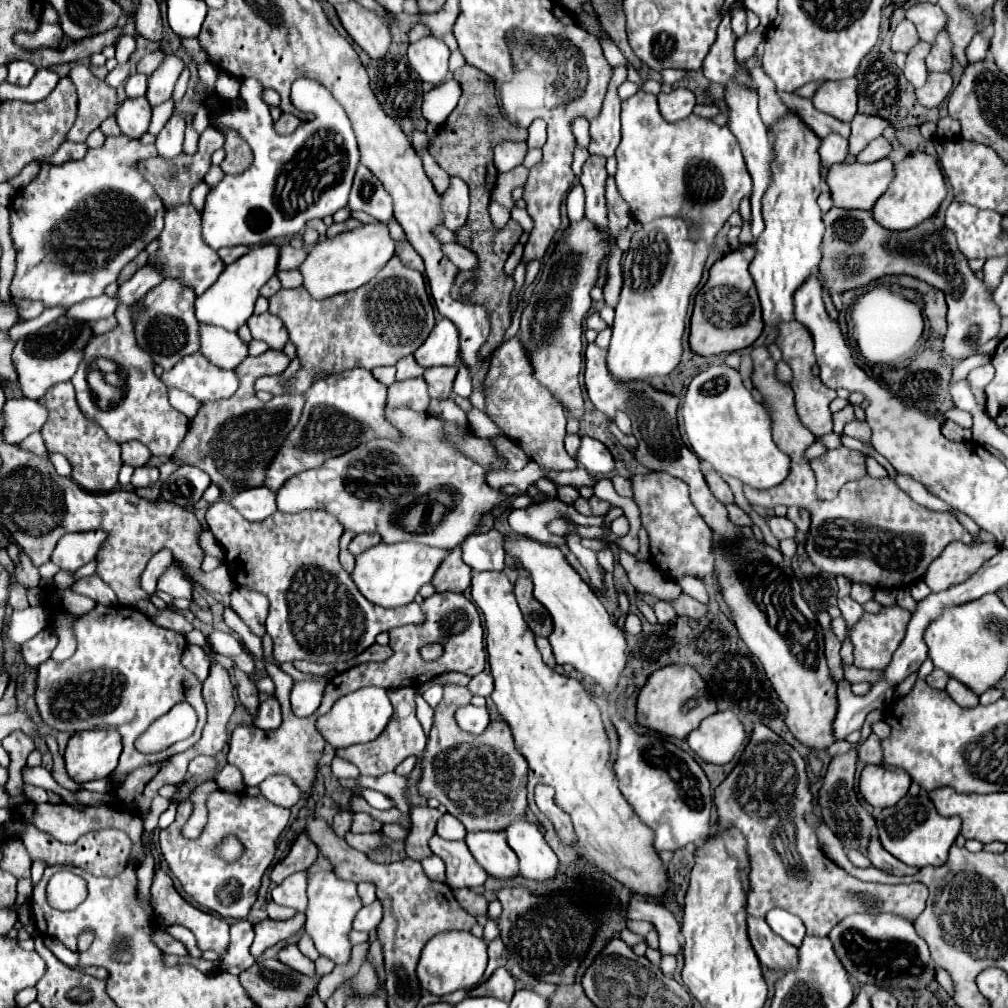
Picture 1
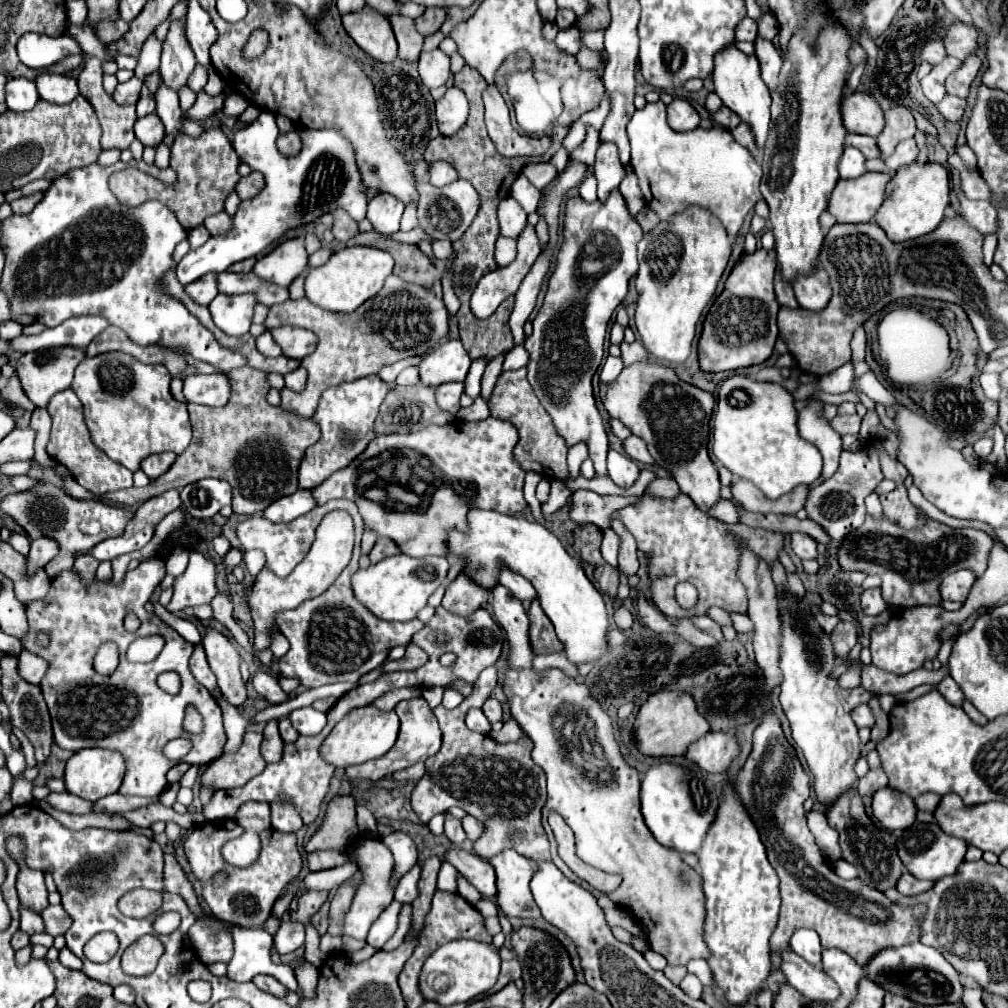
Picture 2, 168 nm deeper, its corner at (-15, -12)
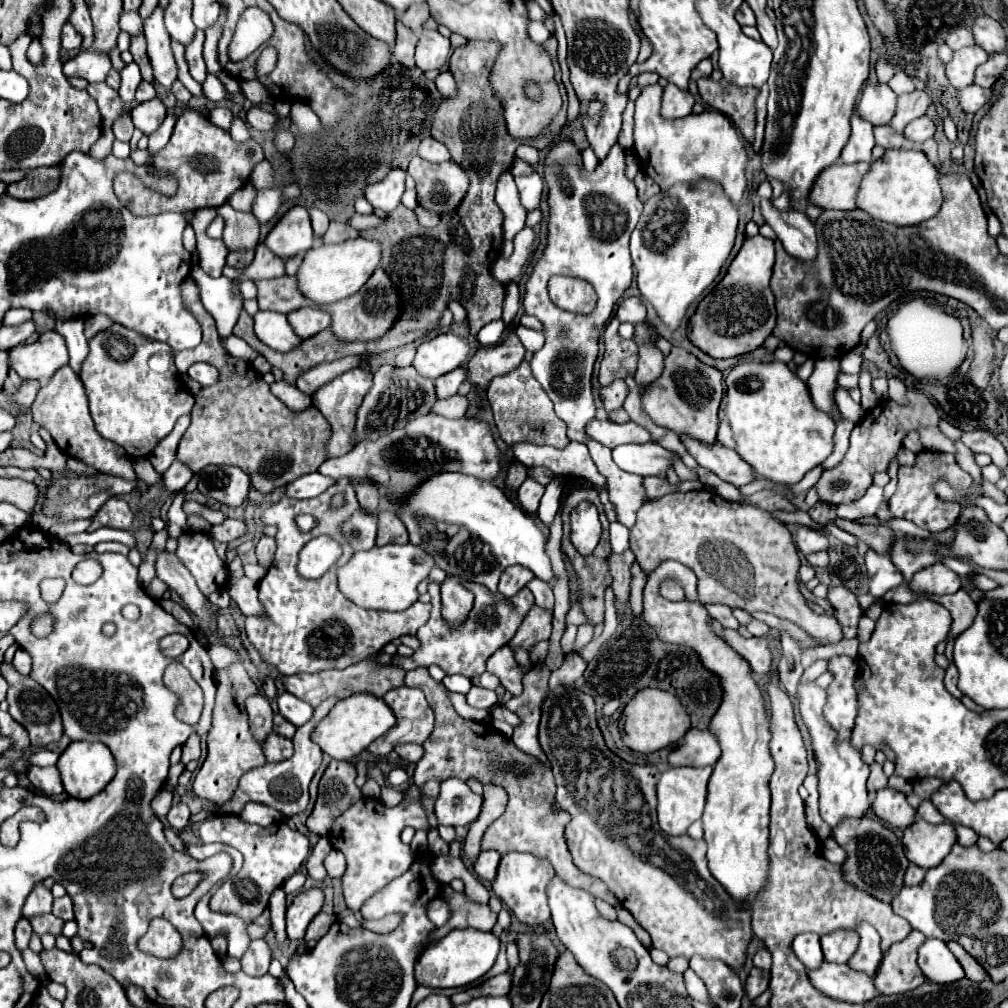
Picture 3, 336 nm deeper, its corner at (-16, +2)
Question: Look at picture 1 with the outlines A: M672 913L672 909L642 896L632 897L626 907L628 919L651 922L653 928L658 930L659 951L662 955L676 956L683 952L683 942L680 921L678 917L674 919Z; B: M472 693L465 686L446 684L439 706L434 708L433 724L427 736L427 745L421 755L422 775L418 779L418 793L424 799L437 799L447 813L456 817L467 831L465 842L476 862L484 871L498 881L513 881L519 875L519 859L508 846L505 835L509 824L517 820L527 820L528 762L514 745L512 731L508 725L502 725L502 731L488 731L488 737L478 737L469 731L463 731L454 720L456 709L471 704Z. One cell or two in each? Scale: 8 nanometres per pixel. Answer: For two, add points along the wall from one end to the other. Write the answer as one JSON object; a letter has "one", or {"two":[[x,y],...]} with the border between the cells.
{"A":"one","B":{"two":[[467,832],[480,830],[504,832]]}}

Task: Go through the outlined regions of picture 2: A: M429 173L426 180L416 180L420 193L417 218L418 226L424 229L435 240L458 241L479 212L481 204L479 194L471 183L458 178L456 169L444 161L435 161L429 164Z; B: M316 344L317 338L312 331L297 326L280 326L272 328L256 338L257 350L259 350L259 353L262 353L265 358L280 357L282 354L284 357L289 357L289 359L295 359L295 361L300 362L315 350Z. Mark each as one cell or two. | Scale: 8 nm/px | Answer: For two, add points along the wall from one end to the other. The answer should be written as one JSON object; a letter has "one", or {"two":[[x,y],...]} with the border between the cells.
{"A":{"two":[[458,178],[442,187],[434,186],[426,180]]},"B":{"two":[[270,330],[272,340],[281,349],[282,353]]}}

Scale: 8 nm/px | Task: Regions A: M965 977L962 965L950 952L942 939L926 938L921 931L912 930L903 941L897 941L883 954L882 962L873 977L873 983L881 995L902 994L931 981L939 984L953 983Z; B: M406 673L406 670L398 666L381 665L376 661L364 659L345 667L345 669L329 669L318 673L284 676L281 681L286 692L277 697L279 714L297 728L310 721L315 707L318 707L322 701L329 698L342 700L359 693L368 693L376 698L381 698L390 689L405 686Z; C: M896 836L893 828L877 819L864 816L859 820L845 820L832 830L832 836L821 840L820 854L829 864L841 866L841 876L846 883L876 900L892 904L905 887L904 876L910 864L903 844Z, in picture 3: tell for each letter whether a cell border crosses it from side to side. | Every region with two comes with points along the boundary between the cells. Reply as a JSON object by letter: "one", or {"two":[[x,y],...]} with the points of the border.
{"A":{"two":[[927,938],[917,948],[916,952],[917,964],[927,980]]},"B":{"two":[[286,692],[291,692],[314,708]]},"C":{"two":[[832,835],[844,852],[844,859],[840,863],[841,865]]}}

